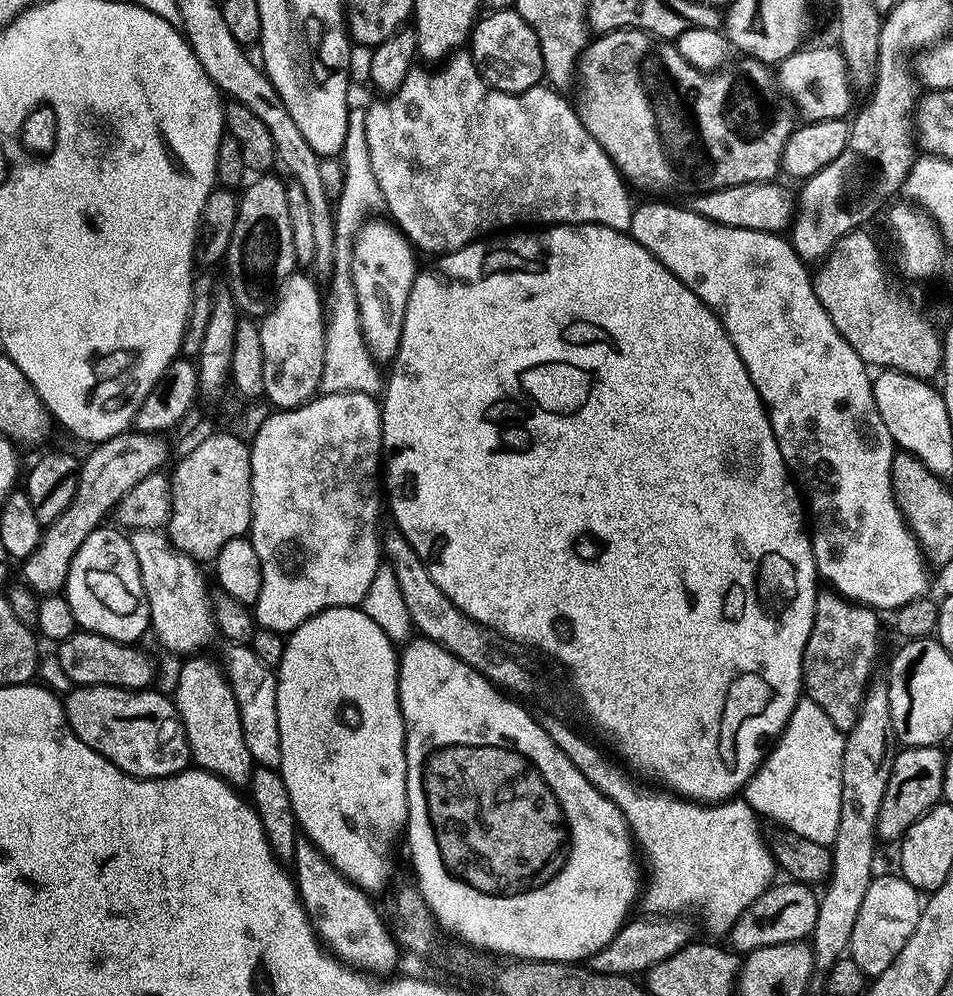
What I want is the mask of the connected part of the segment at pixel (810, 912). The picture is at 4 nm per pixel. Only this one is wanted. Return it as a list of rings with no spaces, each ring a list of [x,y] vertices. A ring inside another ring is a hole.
[[[776,882],[767,887],[764,893],[734,922],[726,936],[731,951],[747,954],[762,946],[778,946],[795,940],[807,941],[811,937],[814,922],[818,922],[820,909],[817,893],[812,893],[815,891],[805,883],[785,883]]]

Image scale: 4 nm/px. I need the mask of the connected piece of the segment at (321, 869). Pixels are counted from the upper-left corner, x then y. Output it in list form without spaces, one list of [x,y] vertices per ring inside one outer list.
[[[297,839],[290,870],[298,885],[300,903],[304,905],[305,914],[314,921],[316,935],[322,941],[323,947],[349,968],[376,978],[392,974],[387,972],[395,970],[402,952],[391,934],[385,917],[384,920],[380,917],[380,912],[372,901],[375,899],[345,878],[316,849],[313,840]]]

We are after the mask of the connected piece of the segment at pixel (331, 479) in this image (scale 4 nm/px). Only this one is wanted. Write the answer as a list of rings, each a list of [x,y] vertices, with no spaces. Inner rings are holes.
[[[343,392],[343,393],[342,393],[342,394],[320,394],[320,395],[317,395],[317,396],[316,396],[316,397],[315,397],[315,398],[313,398],[313,399],[311,399],[311,400],[309,400],[309,401],[308,401],[308,403],[306,403],[306,404],[304,404],[304,405],[302,405],[302,407],[301,407],[301,408],[285,408],[285,409],[283,409],[283,410],[272,410],[272,411],[269,411],[269,412],[268,412],[268,413],[267,413],[267,415],[265,415],[265,417],[264,417],[264,420],[263,420],[263,421],[261,421],[261,423],[260,423],[260,425],[259,425],[259,426],[258,426],[258,427],[257,427],[257,428],[256,428],[256,430],[255,430],[255,431],[254,431],[254,435],[253,435],[253,436],[252,436],[252,437],[251,437],[251,440],[250,440],[250,450],[249,450],[249,454],[250,454],[250,474],[251,474],[251,475],[252,475],[252,524],[251,524],[251,529],[250,529],[250,539],[251,539],[251,541],[252,541],[252,545],[253,545],[253,546],[254,546],[254,554],[258,554],[258,562],[259,562],[259,563],[260,563],[260,569],[261,569],[261,570],[262,570],[262,590],[261,590],[261,591],[260,591],[260,593],[259,593],[259,594],[258,594],[258,598],[257,598],[257,599],[256,599],[256,602],[255,602],[255,605],[254,605],[254,620],[255,620],[255,623],[256,623],[256,624],[257,624],[257,625],[259,625],[259,627],[262,627],[262,628],[265,628],[265,629],[266,629],[266,630],[270,630],[270,631],[271,631],[271,632],[278,632],[278,633],[281,633],[281,634],[291,634],[291,633],[292,633],[292,631],[293,631],[293,630],[295,630],[295,628],[297,628],[297,627],[298,627],[298,626],[302,626],[302,622],[306,622],[306,621],[307,621],[307,620],[309,620],[309,619],[310,619],[310,618],[314,618],[314,617],[315,617],[315,616],[316,616],[316,615],[317,615],[317,614],[318,614],[318,613],[319,613],[319,612],[324,612],[324,611],[325,611],[325,610],[326,610],[326,609],[328,609],[328,608],[350,608],[350,607],[353,607],[353,606],[360,606],[360,605],[363,605],[363,602],[364,602],[364,599],[365,599],[365,598],[366,598],[366,590],[370,590],[370,582],[374,582],[374,574],[375,574],[375,573],[376,573],[376,572],[377,572],[377,571],[378,571],[378,570],[379,570],[379,569],[380,569],[380,565],[381,565],[381,563],[382,563],[382,553],[381,553],[381,551],[380,551],[380,537],[381,537],[381,535],[382,535],[382,523],[381,523],[381,524],[380,524],[380,508],[381,508],[381,512],[382,512],[382,496],[381,496],[381,493],[380,493],[380,496],[379,496],[379,494],[378,494],[378,493],[376,493],[376,484],[377,484],[377,488],[378,488],[378,481],[379,481],[379,480],[380,480],[380,479],[381,479],[381,476],[382,476],[382,449],[383,449],[383,446],[384,446],[384,427],[383,427],[383,426],[382,426],[382,418],[381,418],[381,417],[380,417],[380,413],[381,413],[381,411],[382,411],[382,404],[381,404],[381,401],[380,401],[380,400],[379,400],[379,399],[377,399],[377,397],[375,397],[375,396],[367,396],[367,395],[366,395],[366,394],[362,394],[362,393],[361,393],[361,392]]]

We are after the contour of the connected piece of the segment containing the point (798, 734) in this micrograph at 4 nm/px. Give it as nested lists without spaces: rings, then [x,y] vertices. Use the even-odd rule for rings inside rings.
[[[801,698],[794,706],[783,732],[775,737],[770,751],[765,755],[763,764],[756,770],[755,776],[744,785],[743,799],[761,817],[769,816],[779,827],[789,828],[804,839],[825,845],[831,845],[838,834],[838,818],[842,810],[842,754],[844,753],[845,733],[839,732],[826,718],[826,710],[818,702]]]

